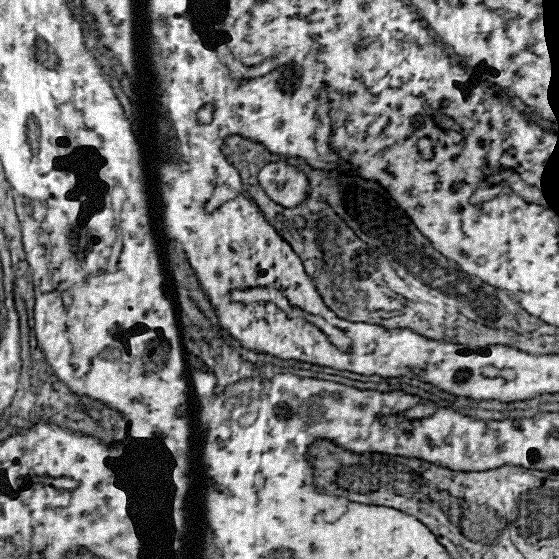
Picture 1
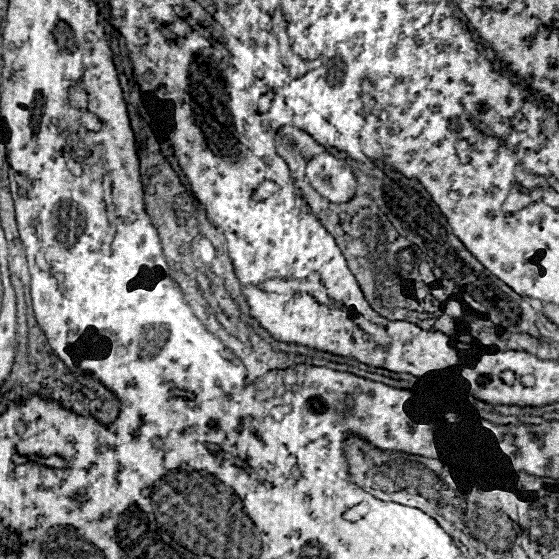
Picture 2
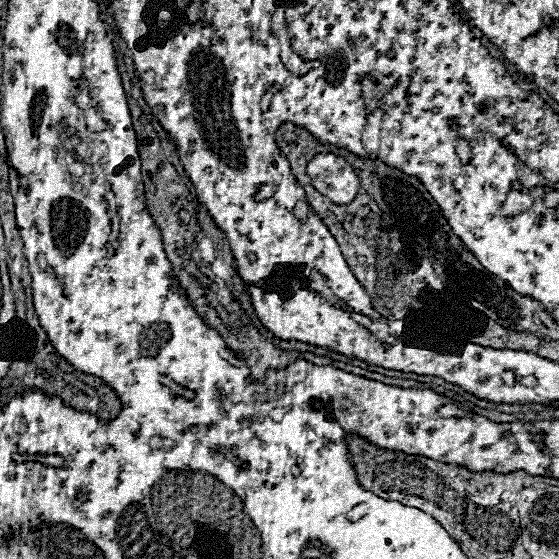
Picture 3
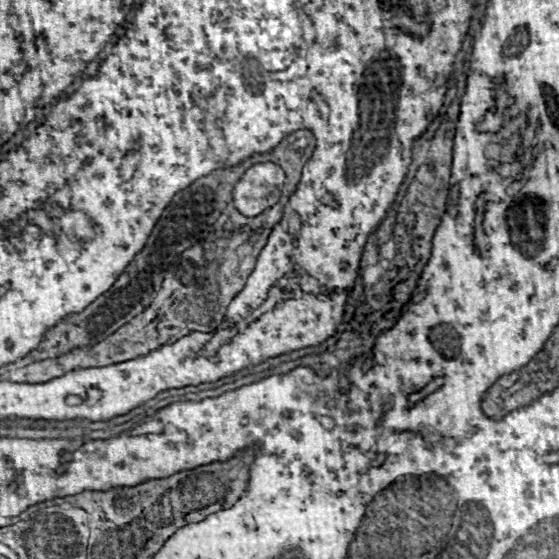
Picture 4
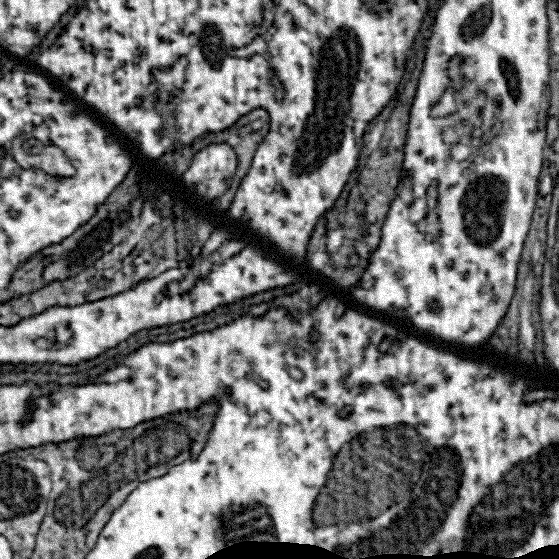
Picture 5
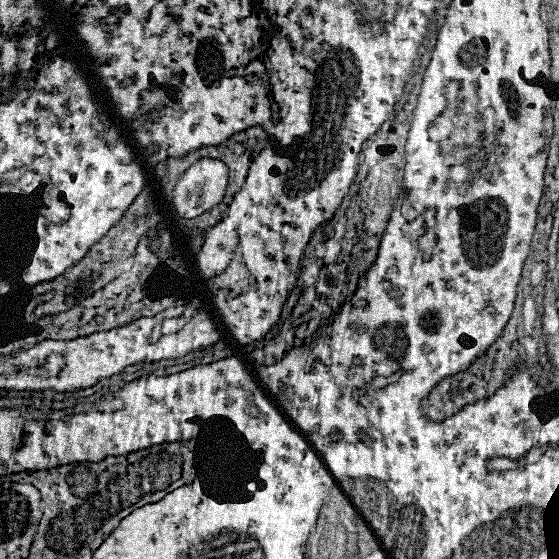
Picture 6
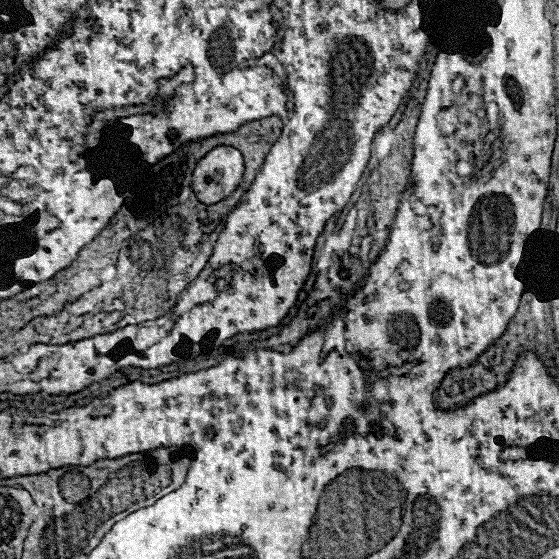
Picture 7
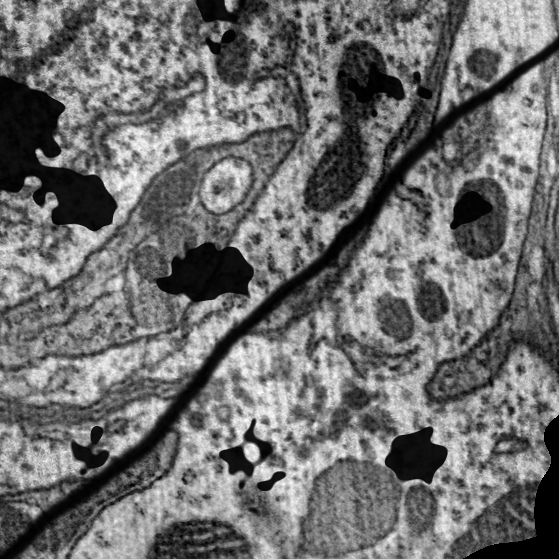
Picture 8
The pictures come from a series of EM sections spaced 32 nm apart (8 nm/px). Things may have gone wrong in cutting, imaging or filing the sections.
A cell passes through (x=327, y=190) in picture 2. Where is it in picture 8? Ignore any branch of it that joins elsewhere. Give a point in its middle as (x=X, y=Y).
(x=224, y=189)

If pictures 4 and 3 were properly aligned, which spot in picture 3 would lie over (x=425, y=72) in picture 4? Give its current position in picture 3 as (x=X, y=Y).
(x=163, y=68)

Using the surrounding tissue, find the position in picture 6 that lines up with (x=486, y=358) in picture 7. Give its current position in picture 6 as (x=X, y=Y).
(x=475, y=365)

